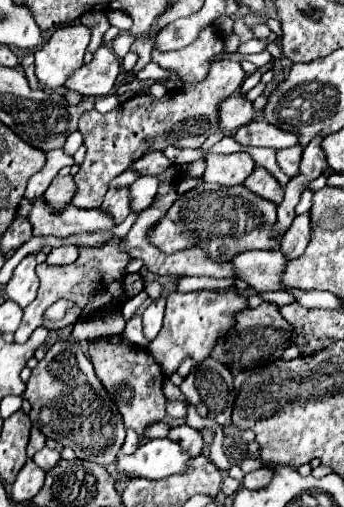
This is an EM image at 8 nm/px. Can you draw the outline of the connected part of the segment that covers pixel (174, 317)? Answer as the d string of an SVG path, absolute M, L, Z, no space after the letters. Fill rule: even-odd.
M223 290L223 292L173 292L167 296L167 310L165 310L165 320L163 328L157 334L157 338L149 344L147 350L159 360L163 372L169 376L179 368L185 356L191 356L195 362L209 358L211 348L215 346L215 340L223 336L223 332L231 330L231 316L235 312L247 308L245 298L237 296L233 290Z

